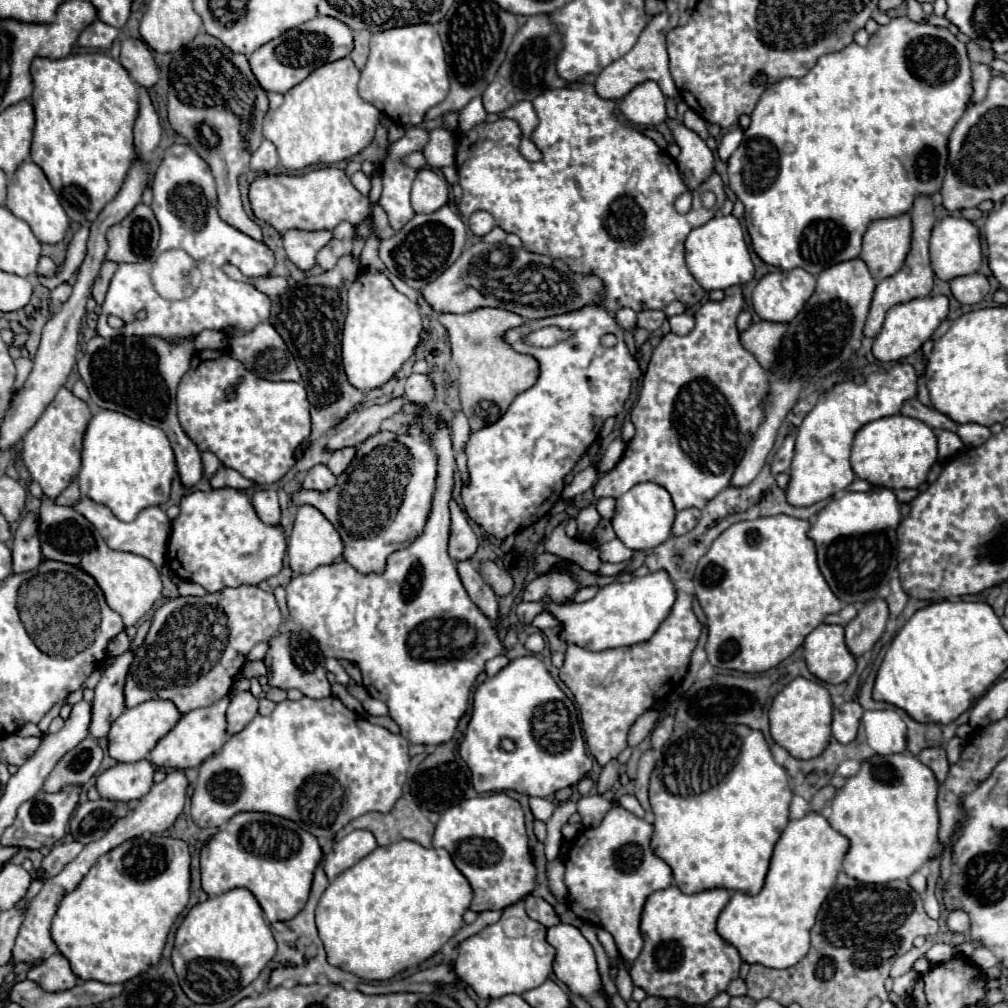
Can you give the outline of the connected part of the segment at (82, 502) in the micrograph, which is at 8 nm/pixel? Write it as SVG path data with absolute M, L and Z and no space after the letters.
M82 496L78 502L74 502L72 508L76 508L76 512L80 512L86 520L90 520L98 528L100 536L106 540L106 544L112 550L132 552L132 554L138 554L138 556L144 556L144 558L152 560L156 566L164 566L164 562L166 562L164 552L166 552L166 544L168 544L168 536L170 536L170 518L158 506L144 508L136 516L136 520L132 520L132 522L118 520L108 506L98 504L98 502L94 502L94 500L86 498L86 496Z

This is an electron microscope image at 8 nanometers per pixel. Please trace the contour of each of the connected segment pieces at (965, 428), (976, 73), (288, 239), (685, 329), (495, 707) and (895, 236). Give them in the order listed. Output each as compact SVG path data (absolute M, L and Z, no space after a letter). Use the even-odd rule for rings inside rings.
M960 424L956 434L970 448L976 448L976 446L984 444L984 440L990 438L990 430L986 426L980 426L980 424Z
M982 64L972 66L972 90L974 92L972 92L972 98L970 98L970 106L984 100L990 80L992 80L992 72L990 72L988 66L982 66Z
M288 230L284 234L284 250L288 258L300 268L310 270L316 266L316 254L332 240L330 230L320 232L304 232L304 230Z
M678 314L678 316L670 316L668 318L668 322L670 322L670 330L674 332L674 334L688 334L692 328L694 328L694 318L690 316L690 314Z
M532 654L512 660L476 688L472 718L460 744L460 756L472 772L472 786L478 794L516 790L538 798L548 798L562 788L574 786L594 764L586 754L572 700ZM502 738L510 738L516 750L504 752L500 748Z
M908 212L894 218L874 220L868 226L860 258L868 264L876 282L900 270L910 250L910 234L912 222Z

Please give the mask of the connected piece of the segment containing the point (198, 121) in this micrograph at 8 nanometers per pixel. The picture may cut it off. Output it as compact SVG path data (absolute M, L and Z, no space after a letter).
M200 32L188 46L172 54L170 62L170 90L168 90L168 120L172 128L188 138L190 146L212 168L218 188L220 218L262 242L260 226L250 220L242 208L238 192L238 176L248 166L252 152L262 142L262 120L268 112L266 92L254 78L248 58L226 48L218 38Z

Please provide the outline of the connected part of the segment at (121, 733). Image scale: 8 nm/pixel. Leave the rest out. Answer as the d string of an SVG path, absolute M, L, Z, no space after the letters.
M148 700L136 708L128 708L112 722L112 728L108 732L108 754L116 762L138 762L146 758L146 754L154 748L154 744L168 734L168 730L178 722L182 714L176 710L176 706L168 700Z

